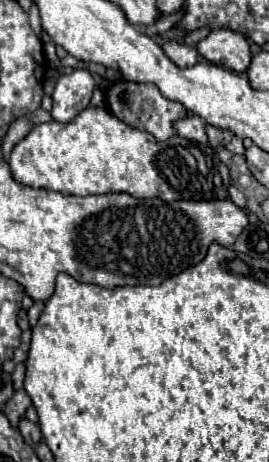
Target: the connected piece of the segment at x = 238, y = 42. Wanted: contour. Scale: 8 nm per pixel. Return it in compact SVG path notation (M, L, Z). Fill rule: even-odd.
M228 28L212 30L204 40L196 44L196 52L208 62L234 72L246 72L252 58L248 40L242 34Z

